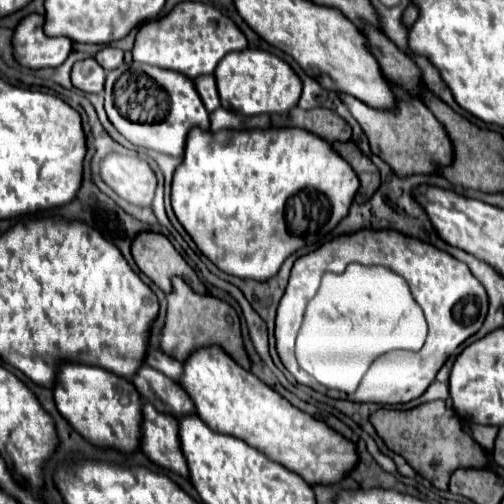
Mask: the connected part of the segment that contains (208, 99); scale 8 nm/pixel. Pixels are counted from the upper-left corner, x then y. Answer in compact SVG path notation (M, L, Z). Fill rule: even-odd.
M209 74L209 76L199 76L195 80L195 88L207 108L207 112L213 112L217 110L221 104L219 104L219 94L217 94L217 86L215 86L215 76Z

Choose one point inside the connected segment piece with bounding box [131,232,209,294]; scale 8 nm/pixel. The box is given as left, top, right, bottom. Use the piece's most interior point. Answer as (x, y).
(155, 256)

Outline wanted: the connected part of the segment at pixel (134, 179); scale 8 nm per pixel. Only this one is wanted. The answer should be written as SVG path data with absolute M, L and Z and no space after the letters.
M109 156L101 162L101 176L115 194L135 206L151 206L157 178L145 160L131 156Z

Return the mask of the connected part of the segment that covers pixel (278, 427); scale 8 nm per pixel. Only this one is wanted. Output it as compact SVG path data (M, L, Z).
M217 346L201 348L189 356L181 376L181 386L195 400L197 416L201 416L213 432L245 440L269 460L297 472L309 484L337 484L359 460L357 446L351 440L343 438L325 422L295 408L257 376L243 370Z

